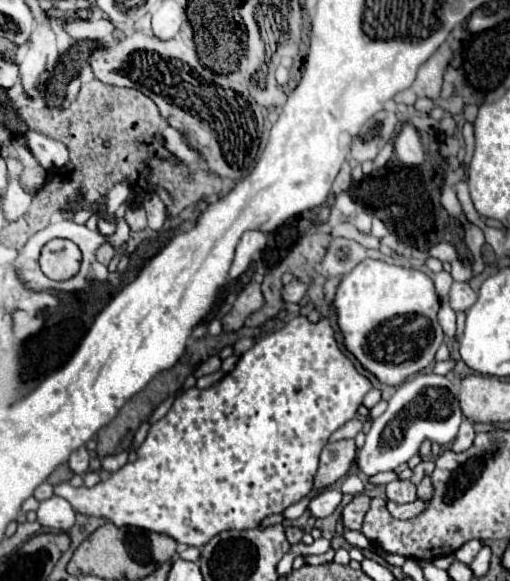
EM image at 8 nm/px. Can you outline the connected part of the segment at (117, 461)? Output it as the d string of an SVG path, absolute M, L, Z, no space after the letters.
M121 452L121 454L115 454L115 456L105 456L101 460L101 466L103 466L105 472L117 472L125 462L127 462L127 452Z

